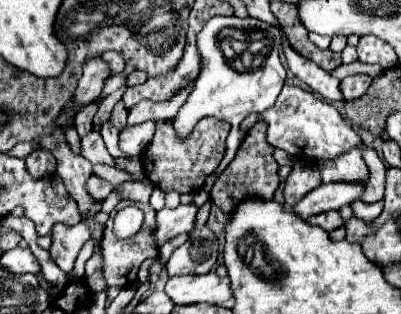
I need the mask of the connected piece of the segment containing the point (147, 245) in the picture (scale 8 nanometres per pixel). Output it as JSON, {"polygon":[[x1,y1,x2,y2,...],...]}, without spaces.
{"polygon":[[121,201,121,203,111,211,111,217,109,217,109,221,107,221,105,235,103,235,103,241,101,241,101,251,103,251,103,275,105,275,105,281,107,281,109,287,133,287,135,281,137,281,137,271,139,271,141,263,143,263,145,259,155,259,155,257,159,257,159,247,157,247,155,237,153,237,153,233,155,233,155,229,153,229,153,227,155,227,155,209,153,209,149,203,145,203,145,205,137,203,137,207,145,213,145,223,143,223,143,227,141,227,133,237,129,237,129,239,119,239,119,237,113,233,113,217,115,217,115,213,117,213,119,209,123,209,123,207,127,207,127,205,133,205,133,203]]}

